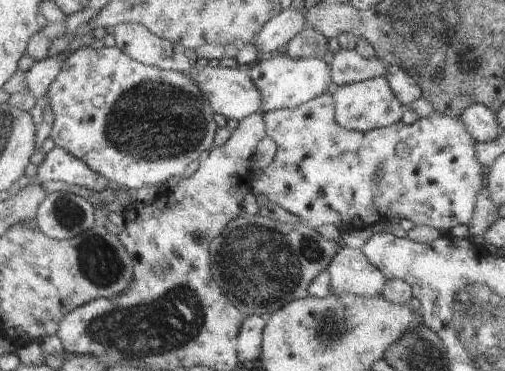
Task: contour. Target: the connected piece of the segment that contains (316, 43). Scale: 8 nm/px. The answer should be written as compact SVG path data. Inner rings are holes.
M312 28L300 31L283 47L284 54L294 59L308 58L323 61L327 51L328 41Z

